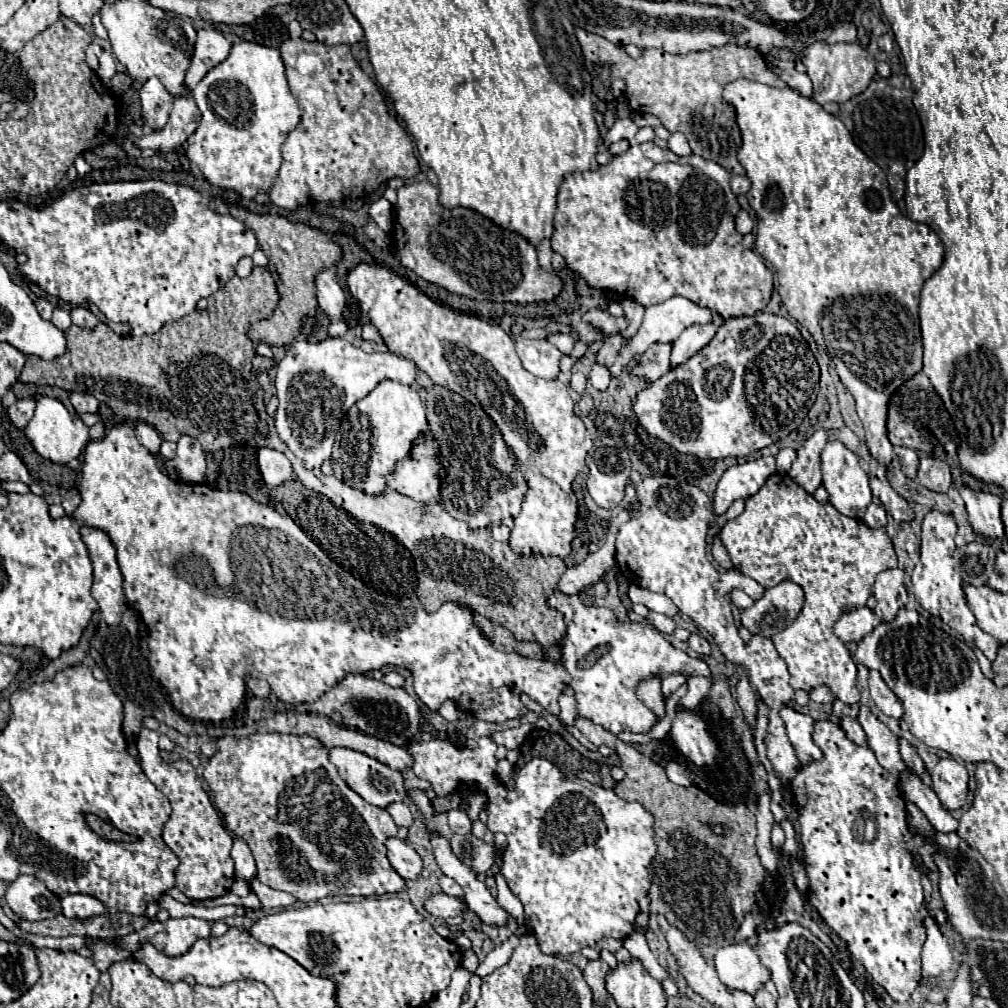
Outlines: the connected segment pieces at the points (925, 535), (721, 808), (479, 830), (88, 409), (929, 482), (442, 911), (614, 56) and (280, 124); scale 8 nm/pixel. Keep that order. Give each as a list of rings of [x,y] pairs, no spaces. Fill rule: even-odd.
[[[931,511],[923,525],[921,525],[921,557],[915,563],[913,575],[911,575],[911,583],[913,583],[913,595],[917,599],[917,603],[929,611],[933,617],[941,617],[953,631],[957,631],[959,635],[963,635],[965,641],[975,643],[975,647],[979,647],[985,657],[989,661],[993,661],[997,657],[997,649],[999,643],[985,633],[983,629],[979,629],[975,615],[971,613],[967,601],[965,601],[965,593],[961,587],[961,554],[957,551],[955,545],[955,533],[957,533],[957,523],[951,515],[939,513],[939,511]]]
[[[575,717],[575,727],[593,743],[605,743],[615,749],[615,753],[621,759],[621,769],[625,771],[625,779],[617,783],[613,789],[621,799],[625,801],[637,801],[641,803],[653,817],[655,817],[655,843],[657,843],[657,855],[653,857],[653,875],[659,879],[657,889],[661,893],[661,899],[665,905],[669,905],[665,919],[677,927],[687,939],[693,943],[731,943],[735,931],[743,923],[745,915],[755,905],[755,891],[763,883],[765,869],[759,861],[757,847],[755,847],[755,815],[745,805],[721,805],[713,797],[709,797],[699,787],[681,787],[667,779],[667,773],[661,765],[653,763],[649,757],[641,755],[633,745],[623,743],[613,733],[605,731],[603,727],[591,723],[589,719]],[[713,825],[725,825],[731,829],[729,835],[717,835],[713,833]]]
[[[475,821],[475,823],[473,823],[473,835],[475,835],[477,839],[487,841],[487,843],[493,845],[493,833],[489,831],[489,827],[487,827],[483,821]]]
[[[71,393],[71,403],[77,413],[97,413],[99,411],[97,399],[87,393]]]
[[[921,457],[919,463],[919,473],[917,479],[923,487],[937,491],[937,493],[947,493],[947,489],[951,487],[951,471],[949,465],[937,457]]]
[[[437,893],[437,895],[429,895],[425,899],[425,909],[435,915],[435,917],[457,917],[461,915],[461,901],[457,897],[449,897],[445,893]]]
[[[575,27],[575,35],[581,43],[583,55],[595,63],[607,63],[611,67],[611,75],[623,77],[627,83],[625,95],[629,105],[637,113],[651,113],[661,119],[663,127],[671,133],[679,131],[691,143],[695,155],[703,159],[715,161],[725,167],[729,173],[743,175],[745,169],[737,161],[737,151],[741,147],[739,125],[735,123],[735,107],[731,107],[723,99],[723,89],[727,83],[735,79],[759,81],[771,87],[787,87],[771,67],[767,65],[765,57],[751,49],[739,47],[735,43],[727,43],[723,47],[715,47],[711,51],[691,51],[687,55],[671,55],[663,49],[643,49],[639,59],[631,59],[623,47],[603,39],[601,35],[583,31]]]
[[[251,41],[233,45],[229,57],[197,83],[193,99],[203,117],[197,131],[187,139],[187,159],[197,165],[203,177],[215,187],[235,191],[245,199],[255,199],[259,191],[269,193],[281,167],[281,145],[301,119],[301,109],[289,91],[279,51]]]

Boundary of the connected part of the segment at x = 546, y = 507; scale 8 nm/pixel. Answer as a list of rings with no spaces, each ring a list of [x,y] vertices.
[[[357,265],[347,275],[347,289],[349,293],[359,301],[361,307],[369,309],[371,323],[379,329],[381,337],[385,339],[385,345],[391,353],[411,359],[419,371],[427,373],[433,383],[439,383],[467,401],[471,401],[475,407],[481,407],[499,427],[507,447],[513,451],[525,479],[527,479],[527,495],[523,497],[521,513],[513,519],[513,529],[509,537],[509,547],[519,557],[529,555],[541,555],[541,557],[561,557],[565,559],[571,553],[571,541],[577,537],[575,523],[577,523],[577,497],[571,489],[575,477],[585,465],[587,451],[591,449],[591,437],[587,433],[585,423],[575,415],[575,403],[567,391],[567,387],[559,381],[547,381],[531,375],[519,361],[515,353],[515,341],[499,327],[491,325],[485,319],[479,319],[475,315],[453,311],[451,307],[439,305],[433,299],[429,299],[425,293],[421,293],[417,287],[413,287],[409,281],[403,281],[387,267],[379,265]]]

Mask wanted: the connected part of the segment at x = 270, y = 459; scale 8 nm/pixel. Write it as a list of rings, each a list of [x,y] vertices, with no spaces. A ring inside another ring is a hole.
[[[259,449],[257,461],[267,487],[279,487],[293,477],[291,461],[275,449]]]

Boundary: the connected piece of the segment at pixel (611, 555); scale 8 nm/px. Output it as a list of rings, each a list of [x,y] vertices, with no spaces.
[[[631,501],[631,505],[627,509],[623,509],[615,519],[609,521],[605,543],[595,553],[589,553],[581,565],[569,567],[563,573],[563,577],[559,579],[555,591],[563,593],[563,595],[579,595],[583,589],[601,581],[605,571],[615,567],[615,535],[617,535],[619,527],[627,519],[631,519],[631,515],[639,515],[639,503],[637,501]]]

